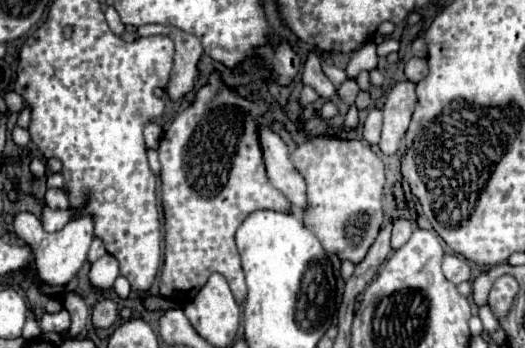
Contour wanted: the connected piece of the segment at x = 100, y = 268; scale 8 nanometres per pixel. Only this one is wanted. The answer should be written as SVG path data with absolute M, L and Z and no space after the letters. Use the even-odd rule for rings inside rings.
M105 254L91 264L89 278L91 278L91 284L99 290L111 288L117 276L119 276L119 262L111 254Z

